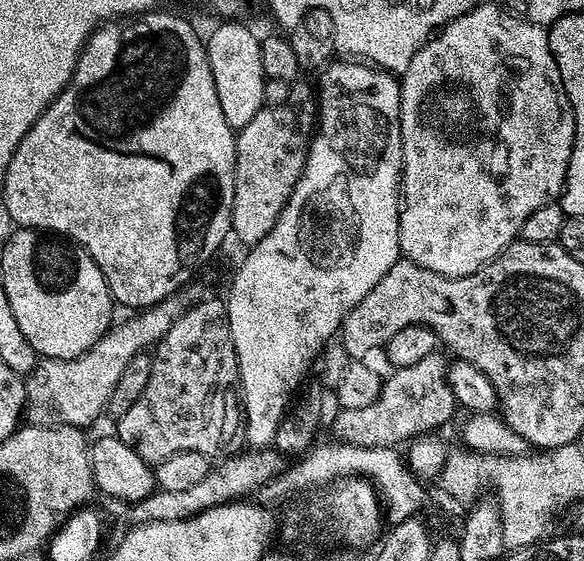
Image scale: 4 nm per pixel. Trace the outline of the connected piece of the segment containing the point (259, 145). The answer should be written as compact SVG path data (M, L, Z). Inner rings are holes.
M291 104L265 105L236 133L236 190L234 191L234 207L232 208L231 236L237 237L244 247L256 245L274 227L278 215L286 207L298 179L304 174L308 158L309 130L304 130L298 114L292 110Z

